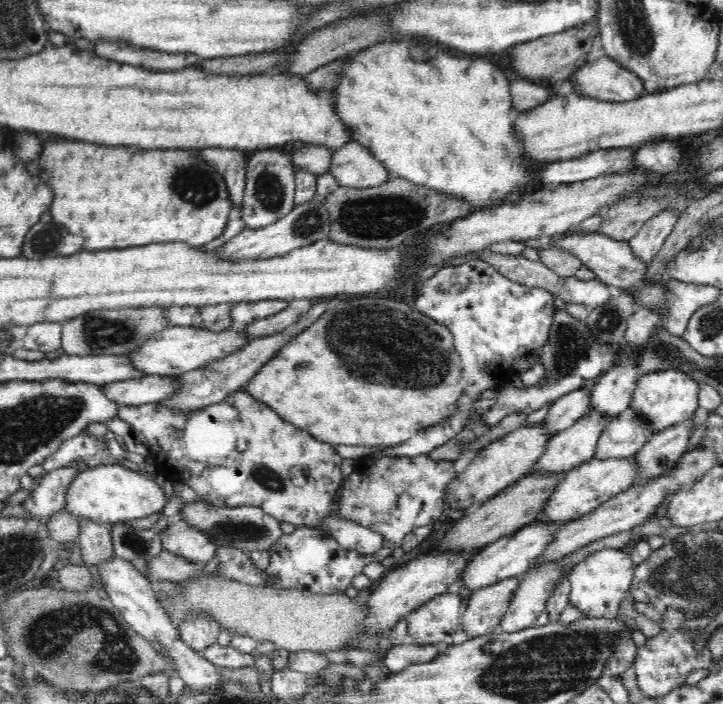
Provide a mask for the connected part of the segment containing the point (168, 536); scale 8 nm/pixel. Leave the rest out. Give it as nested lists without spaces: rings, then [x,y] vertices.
[[[186,521],[167,527],[161,532],[163,550],[193,563],[208,564],[215,558],[216,544],[210,542],[206,534],[190,527]]]

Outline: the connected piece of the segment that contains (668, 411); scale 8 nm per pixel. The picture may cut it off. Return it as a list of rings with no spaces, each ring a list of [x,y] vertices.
[[[679,368],[654,370],[642,375],[638,380],[630,408],[638,410],[647,422],[651,422],[653,432],[666,430],[684,418],[689,418],[699,406],[699,382]]]

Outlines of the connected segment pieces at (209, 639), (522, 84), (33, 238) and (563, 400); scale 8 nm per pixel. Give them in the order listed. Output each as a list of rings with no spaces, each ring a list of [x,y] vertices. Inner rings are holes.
[[[208,617],[186,619],[178,629],[181,639],[186,645],[200,654],[204,649],[217,642],[220,632],[218,623]]]
[[[514,80],[510,84],[510,92],[512,95],[512,102],[515,106],[514,110],[519,113],[526,113],[533,108],[544,104],[552,97],[556,97],[556,88],[546,88],[544,86],[536,86],[530,84],[526,80]]]
[[[37,222],[28,230],[22,246],[22,256],[40,259],[42,257],[70,256],[84,250],[82,238],[70,234],[66,228],[55,222]]]
[[[583,387],[555,400],[545,418],[551,434],[574,426],[574,423],[590,410],[592,394],[593,388]]]

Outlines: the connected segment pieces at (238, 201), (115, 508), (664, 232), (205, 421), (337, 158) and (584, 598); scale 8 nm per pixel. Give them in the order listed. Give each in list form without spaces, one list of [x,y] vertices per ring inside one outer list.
[[[211,148],[199,151],[201,157],[217,170],[225,180],[228,199],[235,214],[242,215],[246,186],[246,158],[242,151],[229,148]]]
[[[108,464],[80,471],[68,487],[65,509],[72,515],[85,516],[98,523],[114,524],[160,513],[169,498],[156,481],[155,474],[146,477],[140,471],[128,470],[120,464]]]
[[[670,209],[660,211],[655,217],[646,222],[636,236],[629,240],[634,257],[644,261],[646,268],[653,261],[654,256],[660,252],[665,240],[671,235],[678,217],[678,213],[674,213]]]
[[[242,388],[233,394],[230,394],[223,402],[218,404],[210,404],[208,406],[198,408],[198,410],[179,410],[179,408],[170,408],[167,404],[162,403],[148,403],[141,404],[140,406],[126,406],[119,405],[117,412],[118,417],[122,417],[128,424],[131,424],[139,433],[142,433],[146,437],[147,444],[149,446],[149,460],[154,463],[158,468],[158,472],[166,474],[168,477],[172,477],[184,484],[188,484],[192,490],[195,490],[196,494],[216,506],[234,508],[236,506],[253,506],[261,508],[266,514],[273,516],[278,522],[287,522],[293,524],[296,528],[301,526],[316,527],[321,532],[326,532],[334,540],[338,541],[338,544],[345,549],[358,551],[361,555],[373,555],[376,554],[380,548],[382,548],[383,538],[377,532],[358,524],[355,520],[350,520],[345,516],[339,514],[340,499],[342,496],[342,488],[344,477],[342,477],[342,456],[336,454],[333,446],[330,444],[324,444],[324,442],[318,442],[314,440],[306,430],[300,430],[296,426],[290,426],[290,422],[284,422],[270,406],[250,395],[246,388]]]
[[[356,140],[349,142],[347,145],[342,146],[342,148],[334,150],[329,172],[336,177],[339,186],[360,189],[380,186],[391,178],[385,164],[374,158],[372,152]]]
[[[603,548],[590,553],[582,562],[573,566],[569,572],[571,584],[570,603],[580,608],[586,617],[616,619],[620,603],[631,587],[634,578],[635,564],[630,554],[622,549]]]

